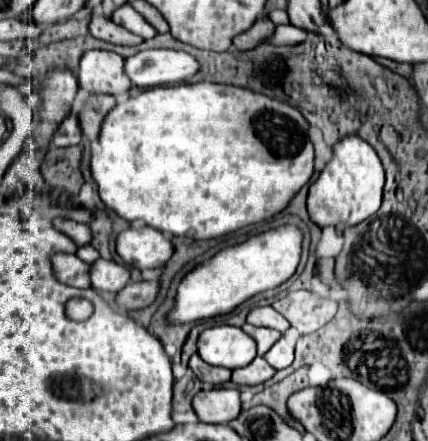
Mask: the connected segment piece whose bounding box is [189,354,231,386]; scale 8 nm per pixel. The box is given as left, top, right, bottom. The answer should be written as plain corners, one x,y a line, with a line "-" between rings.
193,354
193,356
191,356
189,368
195,372
195,376
197,376
201,382
205,382
205,384
209,384
209,386
225,384
225,382
231,378
231,370
209,366
207,362
203,362
203,360
199,358
199,354

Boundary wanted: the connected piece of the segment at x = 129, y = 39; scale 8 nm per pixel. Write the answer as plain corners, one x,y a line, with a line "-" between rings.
95,14
91,24
89,24
89,32
99,38
99,40
105,40
105,42
111,42
111,44
119,44
119,46
137,46
143,42
141,36
125,30
123,26
115,24
113,20
107,20
105,16
101,14

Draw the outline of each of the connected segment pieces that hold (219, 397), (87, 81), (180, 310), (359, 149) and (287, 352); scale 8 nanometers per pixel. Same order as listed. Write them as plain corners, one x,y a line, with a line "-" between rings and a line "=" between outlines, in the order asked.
233,388
201,390
193,398
193,410
201,422
229,424
241,412
239,390
=
89,50
79,64
79,86
91,94
125,94
131,90
131,80
123,70
123,58
115,52
=
281,226
253,236
243,244
221,250
183,278
179,284
175,308
169,312
167,320
173,324
183,324
221,316
231,312
247,298
277,288
295,274
301,258
301,240
301,232
295,226
=
345,138
343,142
333,146
333,158
327,164
327,168
319,174
317,182
311,184
309,188
309,196
307,196
307,212
309,218
319,226
339,226
339,224
349,224
349,226
357,226
359,222
367,220
369,216
373,216
379,206
381,206
381,194
383,194
383,184
385,184
385,172
381,166
379,156
375,154
375,150
363,142
361,138
=
281,338
263,358
265,358
275,370
283,370
283,368
291,366
291,362
293,362
293,344
287,342
285,338

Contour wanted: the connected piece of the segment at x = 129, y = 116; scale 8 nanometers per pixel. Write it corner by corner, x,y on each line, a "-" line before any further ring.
197,82
197,84
179,84
179,86
157,86
141,92
139,96
131,96
125,102
119,102
105,118
99,142
93,148
91,154
91,172
95,182
99,184
99,196
105,202
107,208
115,210
121,218
133,222
143,220
147,226
157,228
161,232
171,232
173,236
187,236
193,240
211,240
225,234
231,234
243,226
257,224
263,220
273,218
281,210
287,208
287,204
295,198
295,194
311,180
313,176
313,144
307,138
309,122
305,116
295,110
293,106
273,100
265,94
239,88
239,86
227,86
227,84
213,84
213,82

